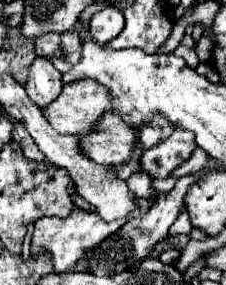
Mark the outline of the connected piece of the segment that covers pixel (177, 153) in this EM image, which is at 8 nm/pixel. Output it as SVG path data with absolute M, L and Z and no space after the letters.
M174 129L172 137L162 141L160 145L144 151L142 157L142 171L148 173L152 179L170 177L170 173L180 167L196 149L196 141L192 133L184 129Z

